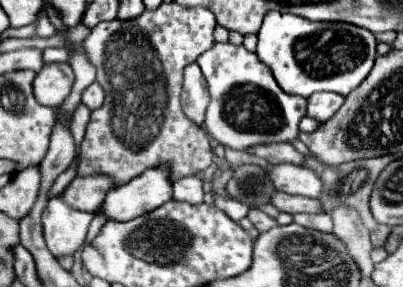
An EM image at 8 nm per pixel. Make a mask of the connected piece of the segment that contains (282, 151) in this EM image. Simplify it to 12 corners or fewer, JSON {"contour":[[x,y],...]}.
{"contour":[[291,143],[255,145],[245,149],[271,165],[301,165],[303,155]]}

